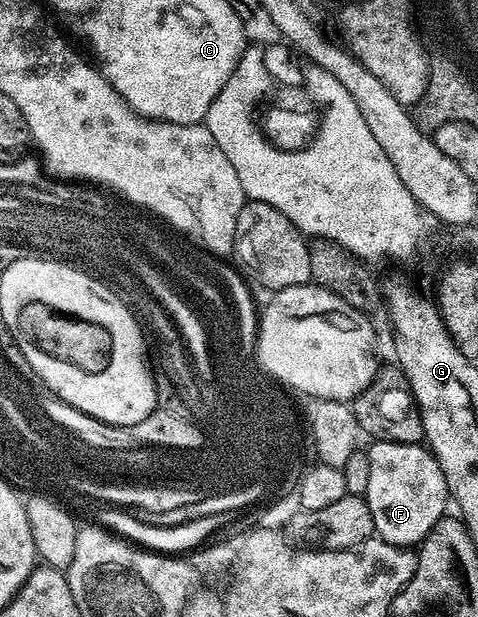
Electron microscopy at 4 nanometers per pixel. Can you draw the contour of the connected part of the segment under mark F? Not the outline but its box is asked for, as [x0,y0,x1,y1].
[365,439,448,548]

